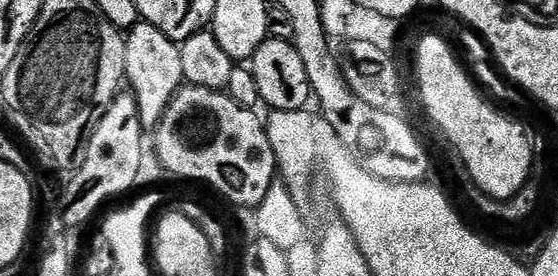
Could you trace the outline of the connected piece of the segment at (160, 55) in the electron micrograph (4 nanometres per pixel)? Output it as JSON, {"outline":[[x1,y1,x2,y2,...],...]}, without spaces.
{"outline":[[138,22,126,36,126,70,124,74,127,87,138,102,138,114,142,126,146,130,155,129,160,119,166,114,170,102,185,83,180,44,166,38,166,34,162,34,162,30]]}

